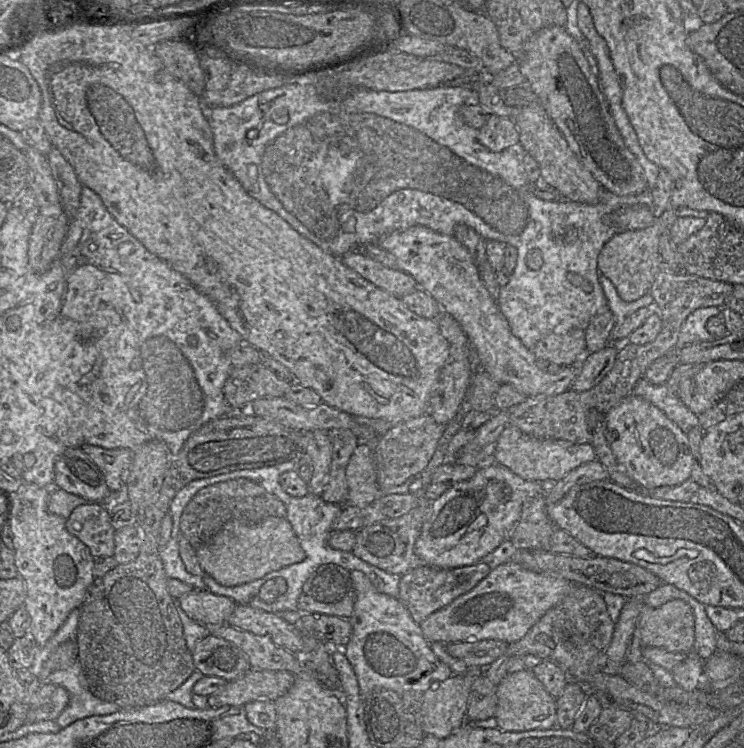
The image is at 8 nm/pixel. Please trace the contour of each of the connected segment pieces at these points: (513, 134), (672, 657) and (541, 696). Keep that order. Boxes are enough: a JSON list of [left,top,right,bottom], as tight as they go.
[[478,115,519,152],[641,647,687,686],[494,669,556,732]]

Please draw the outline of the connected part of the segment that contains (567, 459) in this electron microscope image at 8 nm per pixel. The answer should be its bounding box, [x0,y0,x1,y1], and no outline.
[492,425,596,483]

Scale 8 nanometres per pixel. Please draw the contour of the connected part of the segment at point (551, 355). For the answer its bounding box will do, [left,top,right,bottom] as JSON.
[531,329,586,367]

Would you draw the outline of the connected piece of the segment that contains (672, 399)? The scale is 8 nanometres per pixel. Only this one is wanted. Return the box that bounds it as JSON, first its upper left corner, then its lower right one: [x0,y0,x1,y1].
[630,378,699,434]

